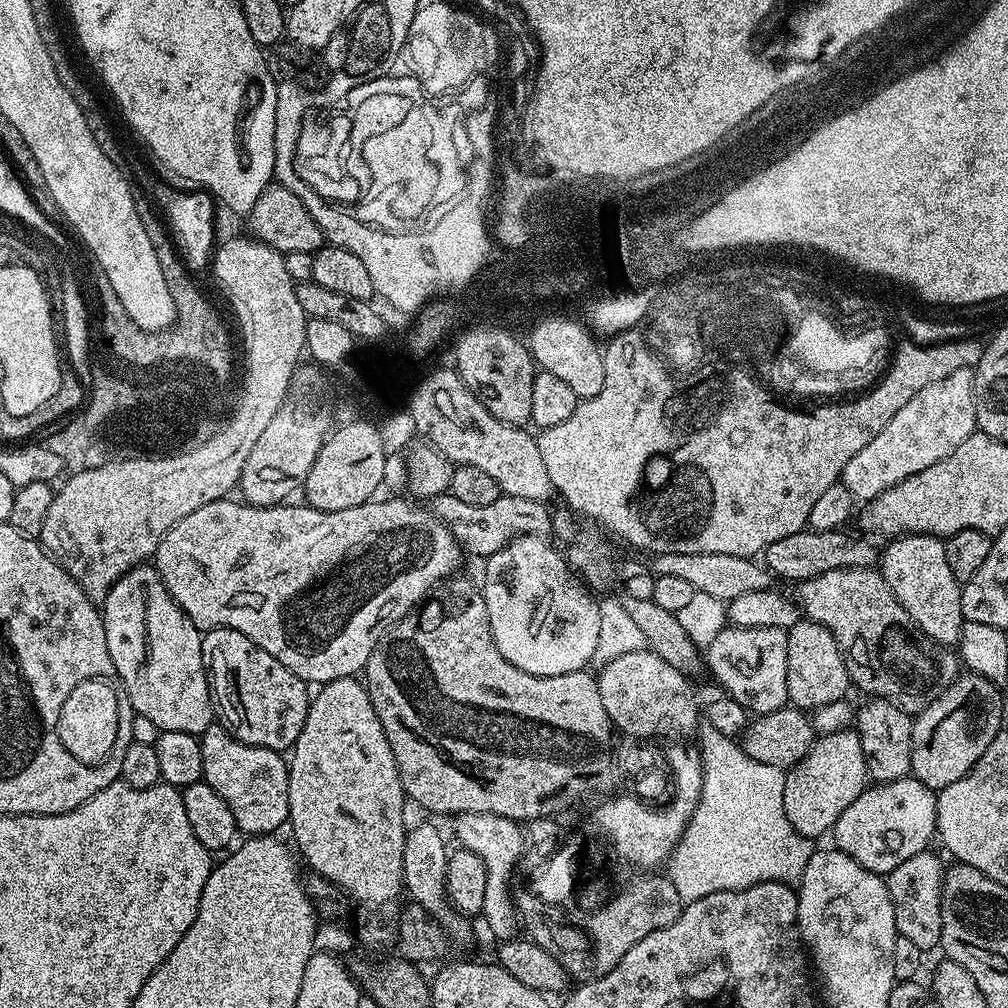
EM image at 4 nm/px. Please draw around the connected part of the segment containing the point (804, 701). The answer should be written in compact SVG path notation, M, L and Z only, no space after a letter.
M801 618L793 628L787 629L788 649L786 650L786 686L789 701L801 710L843 701L850 689L848 661L845 660L834 634L818 622Z

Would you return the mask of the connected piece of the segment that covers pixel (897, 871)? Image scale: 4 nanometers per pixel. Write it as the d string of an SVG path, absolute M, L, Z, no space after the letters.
M925 850L914 854L914 858L906 858L902 866L894 866L894 870L887 873L888 889L890 890L890 902L894 906L894 922L896 930L902 938L910 938L914 946L925 950L934 949L939 945L942 934L942 882L944 881L945 865L940 864L938 857L932 850Z

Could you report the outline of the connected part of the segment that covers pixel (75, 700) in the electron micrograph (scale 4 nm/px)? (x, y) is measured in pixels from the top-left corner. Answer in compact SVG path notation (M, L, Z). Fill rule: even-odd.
M105 680L79 683L67 695L59 712L59 738L83 764L99 764L108 756L117 737L118 704L116 688Z

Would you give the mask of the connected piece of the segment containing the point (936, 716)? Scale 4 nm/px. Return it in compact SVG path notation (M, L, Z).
M974 672L956 677L948 688L935 696L924 709L915 713L912 721L912 770L911 775L922 781L927 788L939 790L958 782L986 754L986 746L1001 735L1004 724L1004 696L1001 685L990 682Z

